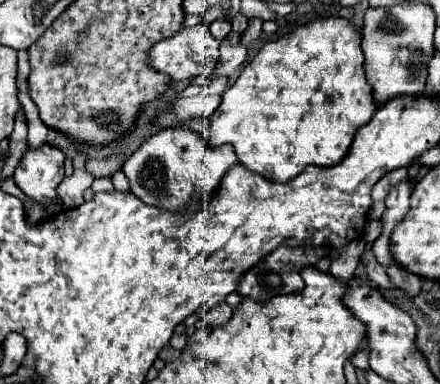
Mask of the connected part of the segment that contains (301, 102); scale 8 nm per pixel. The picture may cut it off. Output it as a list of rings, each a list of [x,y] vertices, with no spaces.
[[[325,17],[293,29],[291,33],[265,43],[259,53],[245,65],[233,87],[223,93],[221,105],[211,117],[209,145],[219,147],[231,143],[239,161],[253,173],[271,181],[289,181],[299,175],[305,165],[329,167],[339,163],[355,131],[365,125],[377,107],[369,95],[361,55],[361,31],[343,17]]]

